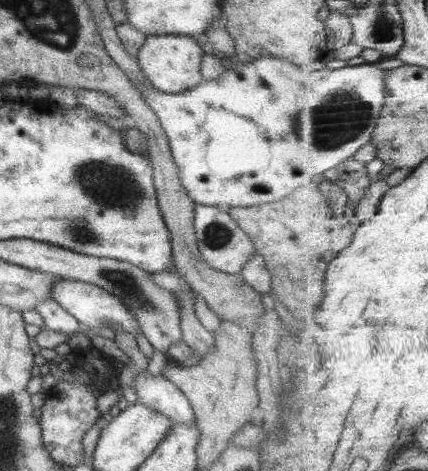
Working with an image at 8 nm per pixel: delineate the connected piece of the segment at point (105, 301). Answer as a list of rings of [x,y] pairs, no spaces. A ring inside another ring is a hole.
[[[62,278],[59,283],[52,287],[51,300],[54,300],[67,313],[75,317],[78,322],[94,330],[94,332],[105,325],[109,326],[114,333],[117,329],[123,329],[123,331],[127,331],[127,333],[131,333],[133,336],[136,333],[140,333],[140,327],[137,325],[135,316],[132,316],[129,308],[123,305],[121,301],[117,301],[115,295],[107,292],[105,289],[90,283]]]

